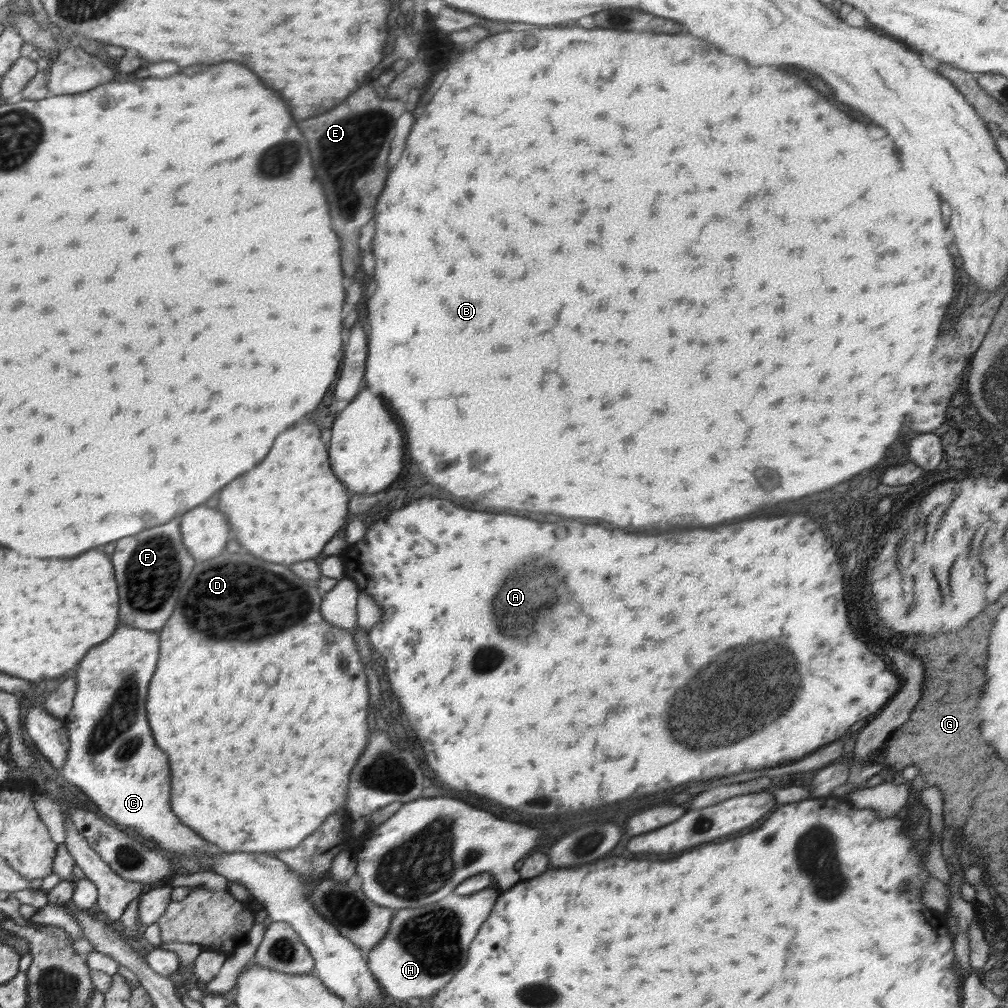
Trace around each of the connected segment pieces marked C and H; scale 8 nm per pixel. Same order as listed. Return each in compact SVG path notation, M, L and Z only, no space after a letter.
M128 625L119 626L108 644L100 644L100 648L92 648L88 652L88 660L76 669L78 673L78 694L73 707L63 720L67 728L69 749L66 762L60 768L62 776L81 788L82 792L94 802L94 806L112 818L117 825L128 828L134 835L150 841L155 848L165 852L181 852L190 858L197 852L211 850L212 844L184 826L171 807L170 764L166 752L156 748L148 716L146 704L150 678L154 674L160 640L156 631L145 631Z
M492 886L472 896L449 894L426 908L395 910L384 940L366 954L368 969L387 998L424 998L444 988L466 964L469 946L488 920L500 893Z

